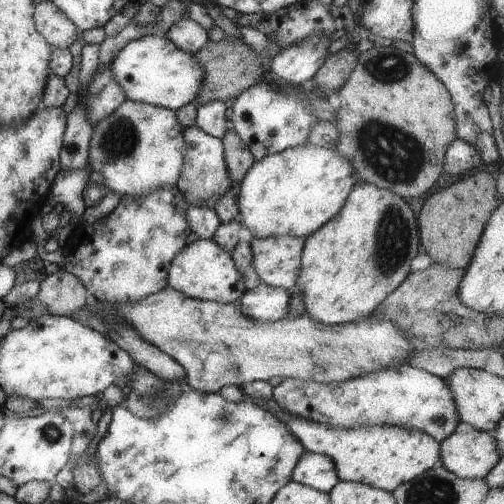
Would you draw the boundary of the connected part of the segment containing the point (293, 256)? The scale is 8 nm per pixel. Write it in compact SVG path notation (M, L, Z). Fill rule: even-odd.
M289 235L282 237L270 236L264 239L254 237L249 244L253 253L253 268L259 282L291 291L296 285L305 240L301 237Z

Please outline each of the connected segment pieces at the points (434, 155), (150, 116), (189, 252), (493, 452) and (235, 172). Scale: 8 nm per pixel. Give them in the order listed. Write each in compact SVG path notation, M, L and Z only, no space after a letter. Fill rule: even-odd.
M377 47L359 54L349 80L340 88L340 110L335 112L339 131L336 150L352 162L356 178L392 192L404 200L420 198L438 187L444 158L456 137L455 111L445 85L413 54L390 47Z
M126 100L118 109L93 126L88 150L91 172L101 172L107 192L115 192L121 198L144 197L147 193L157 192L162 188L177 187L185 164L186 142L183 130L174 111Z
M199 239L186 246L174 258L167 280L173 290L202 301L236 303L247 291L231 254L220 248L213 239Z
M462 427L440 447L439 464L462 479L484 479L501 460L490 431Z
M232 128L221 140L224 148L224 159L229 180L242 183L250 168L255 164L254 158L245 143Z

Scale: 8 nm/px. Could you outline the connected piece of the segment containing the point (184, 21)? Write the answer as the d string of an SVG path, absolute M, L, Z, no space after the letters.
M184 17L165 34L178 49L195 55L209 42L207 31L194 20Z

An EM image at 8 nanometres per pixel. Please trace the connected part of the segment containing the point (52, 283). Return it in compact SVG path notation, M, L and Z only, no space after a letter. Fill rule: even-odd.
M60 270L41 281L37 300L50 315L72 317L74 312L87 306L89 296L76 276Z

